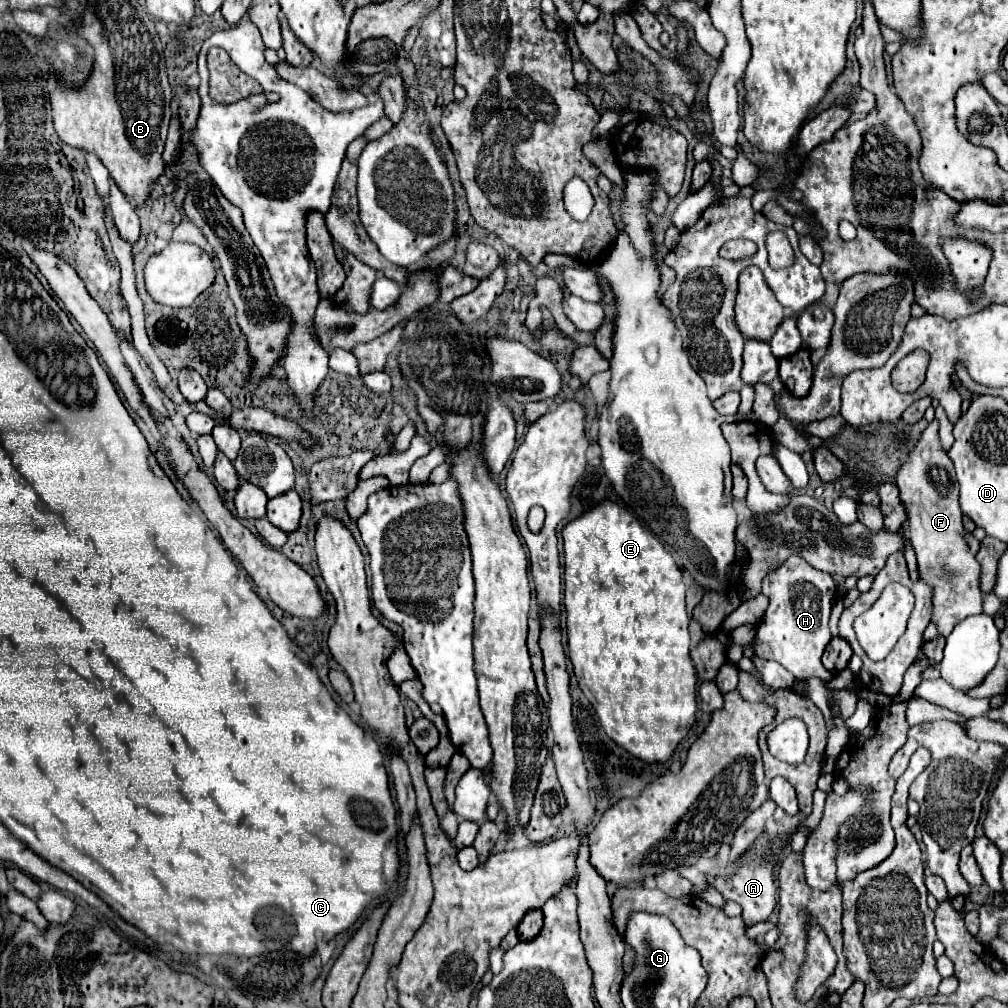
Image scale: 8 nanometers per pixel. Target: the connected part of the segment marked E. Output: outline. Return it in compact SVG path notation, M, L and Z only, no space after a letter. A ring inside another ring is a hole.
M604 499L584 511L580 517L572 519L562 529L564 539L564 581L566 581L566 627L568 627L568 655L574 665L574 675L578 677L580 689L596 709L600 723L608 737L612 737L620 747L630 751L632 755L644 759L644 761L668 761L676 749L676 745L686 737L690 727L694 725L694 713L696 713L696 669L690 659L690 633L688 623L690 617L686 613L686 587L682 583L682 573L674 561L674 557L664 549L664 545L642 525L628 509L618 505L616 501Z

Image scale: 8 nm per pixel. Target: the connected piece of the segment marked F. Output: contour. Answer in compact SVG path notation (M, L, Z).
M936 419L930 421L910 451L910 459L898 471L896 485L908 509L908 535L918 557L920 577L932 589L932 623L938 627L940 637L948 637L956 623L982 611L982 591L980 563L976 561L978 541L964 535L956 473L950 457L940 447Z

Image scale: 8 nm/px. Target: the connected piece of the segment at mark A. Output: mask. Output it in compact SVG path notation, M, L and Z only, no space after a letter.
M770 853L766 855L770 861L762 861L762 863L746 863L736 875L732 877L718 877L714 879L714 887L730 901L736 901L742 907L742 917L744 921L748 921L748 927L762 923L768 919L768 915L774 911L776 907L776 885L774 885L774 877L772 877L772 869L774 869L774 861L770 857Z

